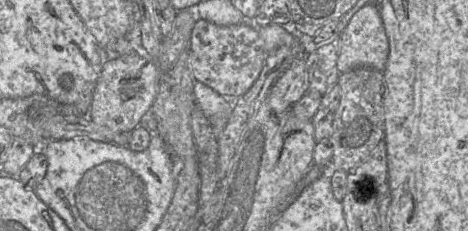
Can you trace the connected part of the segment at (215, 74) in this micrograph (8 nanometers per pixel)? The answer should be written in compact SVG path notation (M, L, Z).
M197 19L188 46L188 62L194 80L231 100L235 100L249 90L258 78L268 54L258 28L252 21L218 26Z

